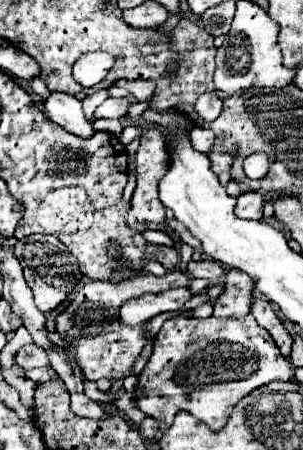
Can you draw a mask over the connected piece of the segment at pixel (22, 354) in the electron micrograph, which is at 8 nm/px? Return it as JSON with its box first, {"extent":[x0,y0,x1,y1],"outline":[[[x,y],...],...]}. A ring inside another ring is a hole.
{"extent":[16,344,50,370],"outline":[[[28,344],[24,348],[18,350],[16,354],[16,364],[24,370],[32,370],[32,368],[50,368],[50,358],[48,352],[36,344]]]}

